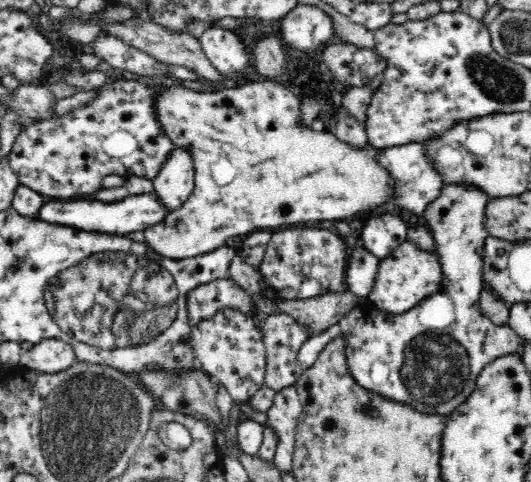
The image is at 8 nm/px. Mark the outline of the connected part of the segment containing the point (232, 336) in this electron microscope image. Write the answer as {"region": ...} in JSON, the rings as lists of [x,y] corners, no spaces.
{"region":[[[235,309],[220,310],[215,316],[212,316],[212,319],[204,321],[197,326],[192,326],[193,334],[190,336],[190,343],[199,366],[213,379],[223,384],[234,401],[249,401],[253,394],[264,385],[265,347],[263,347],[261,331],[256,328],[251,314],[246,315]]]}

